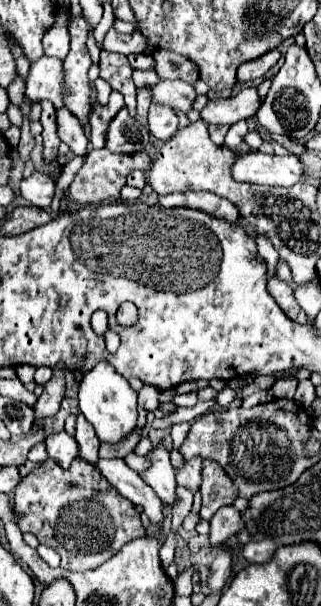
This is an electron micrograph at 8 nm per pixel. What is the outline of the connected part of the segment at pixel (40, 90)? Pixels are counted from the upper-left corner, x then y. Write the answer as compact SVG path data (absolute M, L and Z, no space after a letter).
M43 55L35 65L31 65L25 97L31 101L49 99L57 109L65 107L65 101L61 101L61 97L65 97L63 61Z

